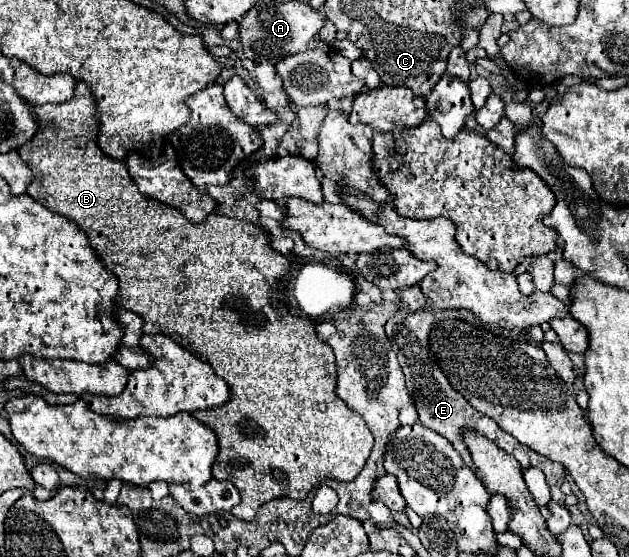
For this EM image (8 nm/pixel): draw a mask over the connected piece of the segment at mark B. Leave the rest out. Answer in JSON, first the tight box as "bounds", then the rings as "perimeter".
{"bounds":[16,81,372,519],"perimeter":[[[84,81],[76,83],[76,91],[74,97],[66,103],[60,105],[38,105],[32,109],[32,115],[38,123],[38,131],[36,137],[32,137],[32,141],[28,141],[28,145],[22,145],[20,149],[16,149],[16,153],[26,161],[26,165],[32,169],[32,183],[28,185],[26,193],[32,195],[34,201],[42,203],[46,209],[64,215],[66,219],[74,221],[80,231],[86,233],[92,249],[96,251],[96,255],[100,257],[100,261],[106,265],[106,269],[112,269],[112,273],[118,277],[120,283],[120,293],[116,299],[118,307],[130,309],[132,313],[140,315],[144,319],[144,333],[148,335],[168,335],[172,340],[180,346],[190,345],[192,353],[198,355],[200,359],[204,359],[206,363],[212,365],[214,373],[218,377],[222,377],[228,387],[230,387],[230,401],[226,401],[220,407],[212,407],[208,411],[192,411],[192,417],[196,417],[198,421],[202,421],[206,427],[210,427],[218,439],[218,457],[212,465],[212,477],[214,479],[228,479],[236,485],[238,493],[240,493],[240,503],[232,509],[232,515],[238,519],[254,519],[256,511],[260,505],[264,505],[266,501],[272,501],[272,497],[290,497],[290,499],[304,499],[314,487],[318,487],[324,479],[336,479],[336,481],[354,481],[358,477],[358,473],[362,471],[370,449],[372,449],[372,433],[366,427],[366,423],[362,421],[362,417],[354,411],[348,409],[348,405],[336,397],[334,389],[336,389],[336,361],[334,361],[334,351],[316,337],[316,329],[314,323],[310,319],[302,319],[302,317],[294,317],[288,311],[288,305],[284,303],[284,293],[282,289],[276,289],[278,283],[286,277],[288,269],[290,269],[290,261],[276,253],[270,247],[270,239],[266,235],[266,231],[254,223],[248,221],[240,221],[240,219],[228,219],[216,213],[210,213],[210,217],[202,223],[190,223],[178,209],[172,209],[170,205],[164,205],[160,201],[150,201],[148,197],[144,197],[136,185],[132,183],[130,175],[128,175],[128,167],[122,161],[112,161],[110,157],[104,157],[102,149],[98,147],[96,141],[96,101],[94,95],[90,93],[90,87]]]}

